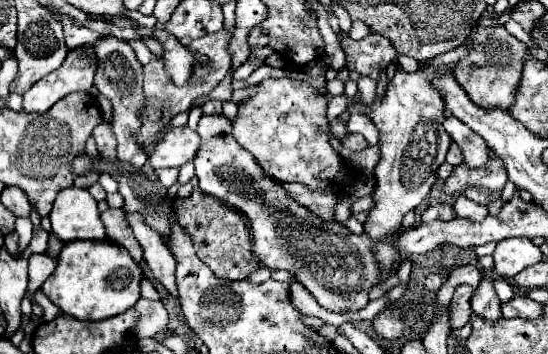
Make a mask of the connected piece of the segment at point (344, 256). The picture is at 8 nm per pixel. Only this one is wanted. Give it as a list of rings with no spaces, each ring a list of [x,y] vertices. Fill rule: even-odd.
[[[202,115],[196,133],[200,135],[200,147],[194,155],[194,167],[198,177],[198,187],[206,195],[214,195],[226,205],[232,205],[236,211],[244,213],[252,227],[252,249],[258,261],[268,269],[284,269],[296,275],[296,279],[316,297],[316,301],[326,307],[328,311],[348,313],[358,311],[368,305],[368,291],[382,279],[382,271],[378,269],[374,257],[374,241],[368,235],[354,235],[344,225],[336,221],[322,221],[316,215],[310,215],[302,205],[294,203],[280,187],[272,185],[268,175],[262,175],[258,163],[254,163],[252,155],[238,147],[236,139],[230,135],[230,123],[224,115]]]

